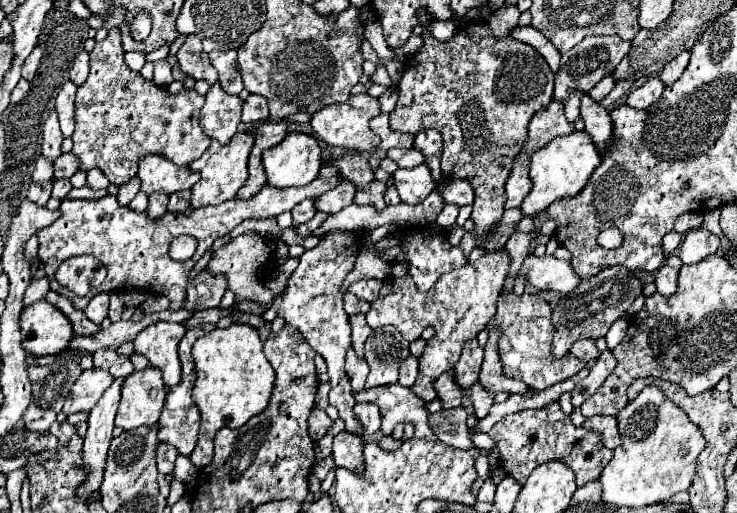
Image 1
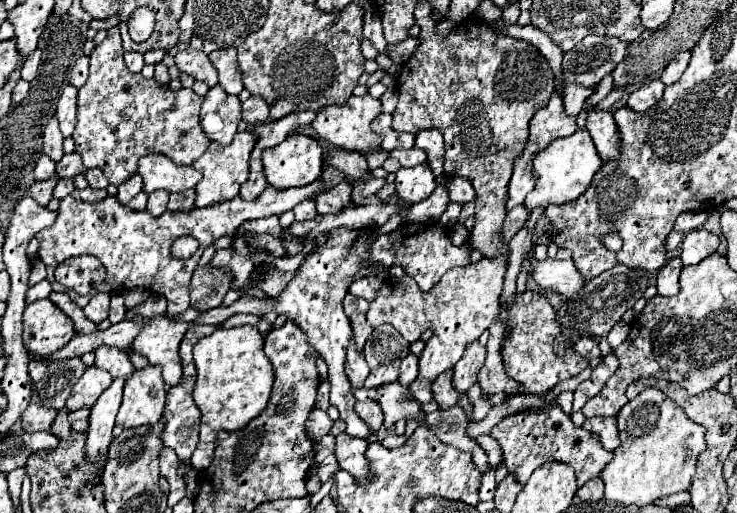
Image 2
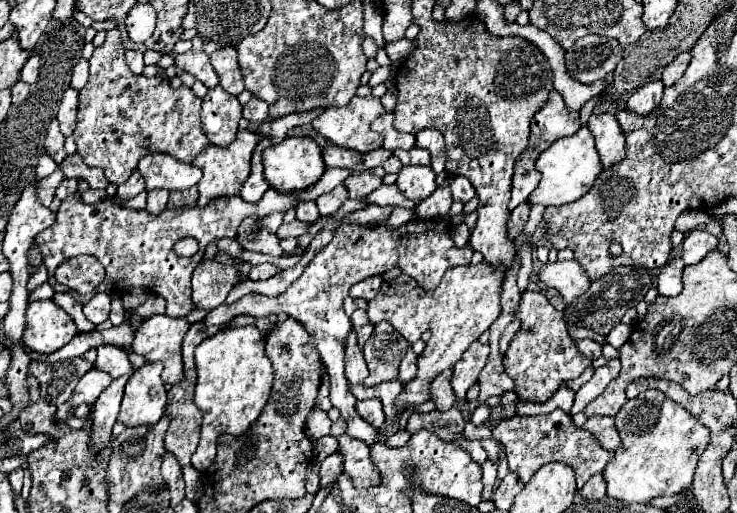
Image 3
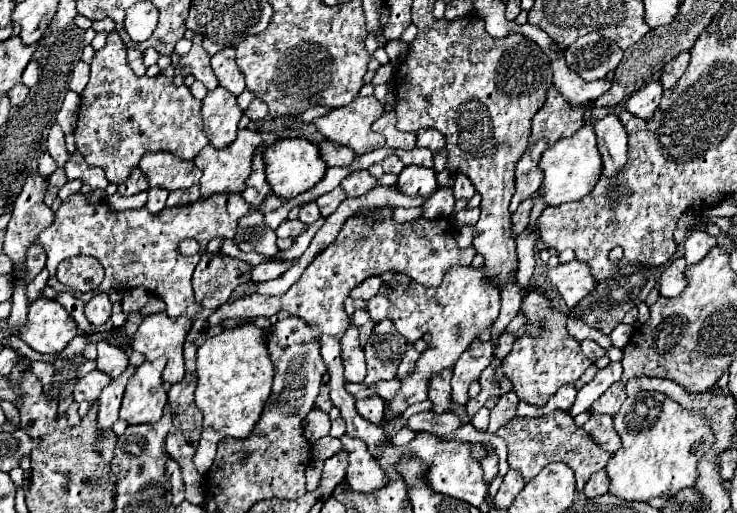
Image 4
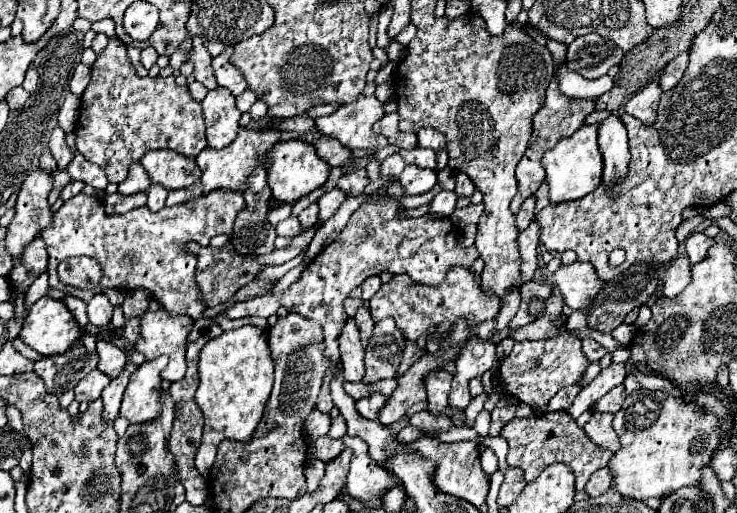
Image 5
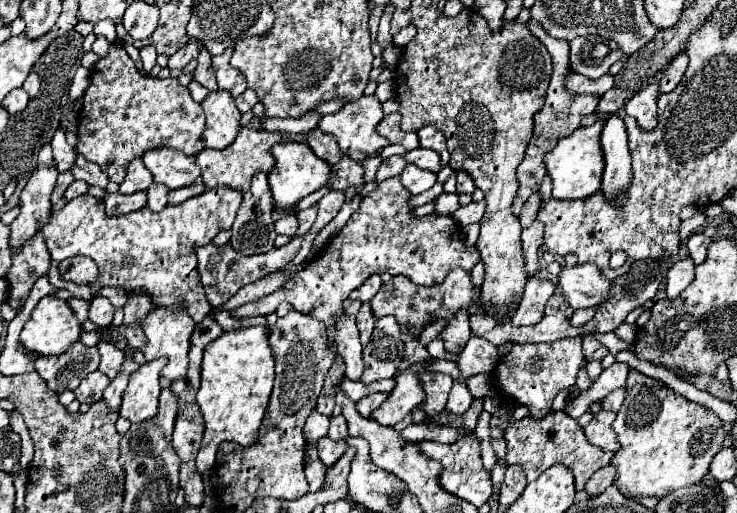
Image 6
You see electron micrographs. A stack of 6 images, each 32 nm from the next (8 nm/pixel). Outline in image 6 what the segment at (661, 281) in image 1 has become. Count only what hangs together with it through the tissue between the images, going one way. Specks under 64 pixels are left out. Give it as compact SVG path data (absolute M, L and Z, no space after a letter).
M684 258L674 262L666 272L666 298L676 298L694 280L694 262Z

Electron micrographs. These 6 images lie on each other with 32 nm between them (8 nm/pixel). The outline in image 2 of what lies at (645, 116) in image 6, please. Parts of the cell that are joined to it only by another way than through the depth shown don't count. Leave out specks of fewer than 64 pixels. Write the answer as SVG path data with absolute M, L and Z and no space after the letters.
M652 80L652 82L646 82L644 86L640 86L638 90L634 90L628 96L626 104L632 110L636 110L636 112L644 112L644 110L648 110L650 106L654 106L662 98L662 92L664 92L662 80Z

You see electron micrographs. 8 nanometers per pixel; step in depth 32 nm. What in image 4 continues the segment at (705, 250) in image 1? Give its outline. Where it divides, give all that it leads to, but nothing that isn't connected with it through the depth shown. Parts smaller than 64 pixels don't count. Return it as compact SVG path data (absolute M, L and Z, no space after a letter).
M692 230L688 234L688 238L684 240L684 258L686 258L686 264L698 264L706 254L708 250L712 250L716 246L716 238L710 236L708 232L704 230Z

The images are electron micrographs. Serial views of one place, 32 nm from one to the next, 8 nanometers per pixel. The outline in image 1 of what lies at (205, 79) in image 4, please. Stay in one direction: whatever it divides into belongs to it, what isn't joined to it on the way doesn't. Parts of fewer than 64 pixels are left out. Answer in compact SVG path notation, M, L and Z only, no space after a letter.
M190 34L186 36L186 40L182 42L182 46L176 52L176 58L180 62L180 70L194 76L196 80L206 80L210 84L214 84L218 80L218 74L214 70L214 66L208 60L208 54L202 50L200 38Z

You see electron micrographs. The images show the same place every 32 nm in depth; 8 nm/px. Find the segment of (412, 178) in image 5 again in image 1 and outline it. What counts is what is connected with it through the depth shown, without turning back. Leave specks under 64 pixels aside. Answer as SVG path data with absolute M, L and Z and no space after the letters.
M426 164L410 170L396 170L392 178L404 204L420 204L436 188Z

